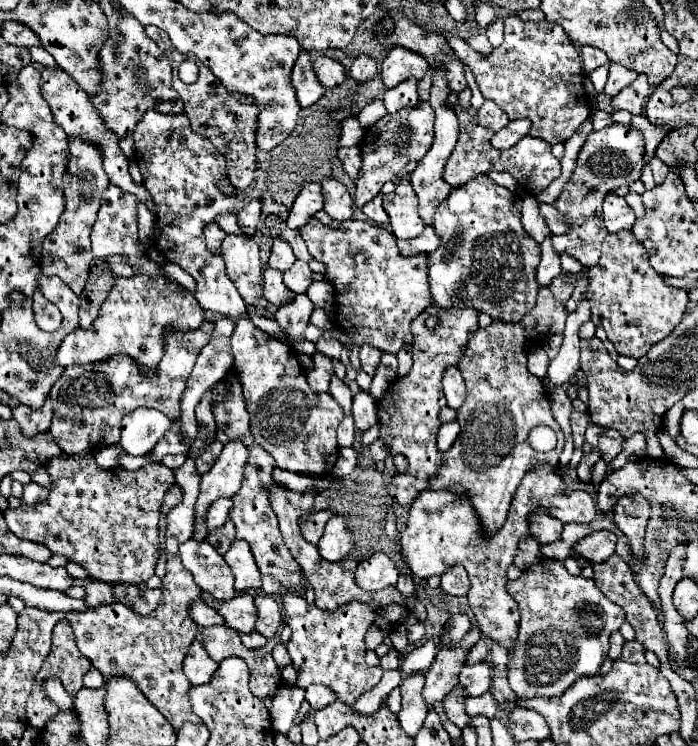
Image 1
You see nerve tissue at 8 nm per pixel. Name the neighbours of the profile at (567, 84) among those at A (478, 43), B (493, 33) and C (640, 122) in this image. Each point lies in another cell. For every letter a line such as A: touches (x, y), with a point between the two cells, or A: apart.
A: touches (478, 51)
B: touches (503, 34)
C: apart

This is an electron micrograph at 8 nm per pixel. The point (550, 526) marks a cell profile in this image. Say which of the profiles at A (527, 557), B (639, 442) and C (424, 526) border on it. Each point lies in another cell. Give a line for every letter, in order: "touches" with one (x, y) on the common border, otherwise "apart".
A: touches (536, 540)
B: apart
C: touches (544, 512)

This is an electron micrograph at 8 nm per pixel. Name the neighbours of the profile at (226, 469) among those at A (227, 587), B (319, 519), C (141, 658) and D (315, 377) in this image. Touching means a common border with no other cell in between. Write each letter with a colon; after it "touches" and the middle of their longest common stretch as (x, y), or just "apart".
A: touches (198, 539)
B: apart
C: touches (194, 507)
D: apart

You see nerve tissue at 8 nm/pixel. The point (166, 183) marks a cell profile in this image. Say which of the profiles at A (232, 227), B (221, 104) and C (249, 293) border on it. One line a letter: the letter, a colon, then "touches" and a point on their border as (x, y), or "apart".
A: touches (221, 214)
B: touches (209, 141)
C: touches (231, 279)

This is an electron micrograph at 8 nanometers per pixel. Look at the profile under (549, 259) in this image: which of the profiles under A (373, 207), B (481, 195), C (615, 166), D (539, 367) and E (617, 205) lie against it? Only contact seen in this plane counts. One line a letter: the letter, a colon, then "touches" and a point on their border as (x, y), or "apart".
A: apart
B: touches (537, 266)
C: touches (554, 247)
D: apart
E: apart

